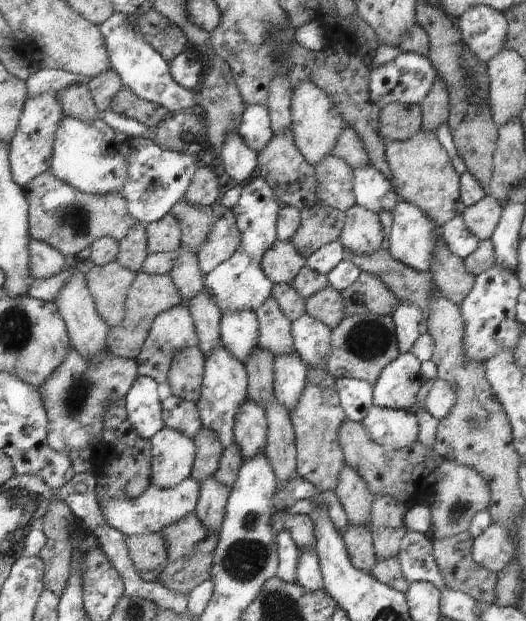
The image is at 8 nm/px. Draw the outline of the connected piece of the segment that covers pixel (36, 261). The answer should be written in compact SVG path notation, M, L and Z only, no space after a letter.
M29 239L29 270L33 278L46 278L58 275L64 265L66 256L62 255L55 247L40 240Z

